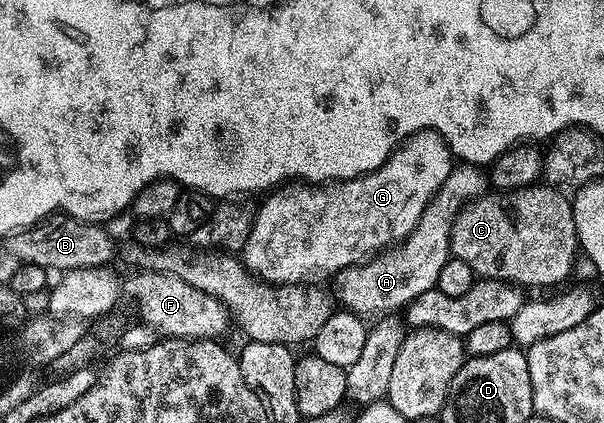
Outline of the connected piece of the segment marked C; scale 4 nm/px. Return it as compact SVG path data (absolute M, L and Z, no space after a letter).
M533 184L521 190L489 192L468 203L454 220L451 257L466 260L480 278L500 278L504 282L515 282L521 288L558 285L571 270L573 272L578 258L574 212L569 195L564 194L567 193L563 189L551 184Z

